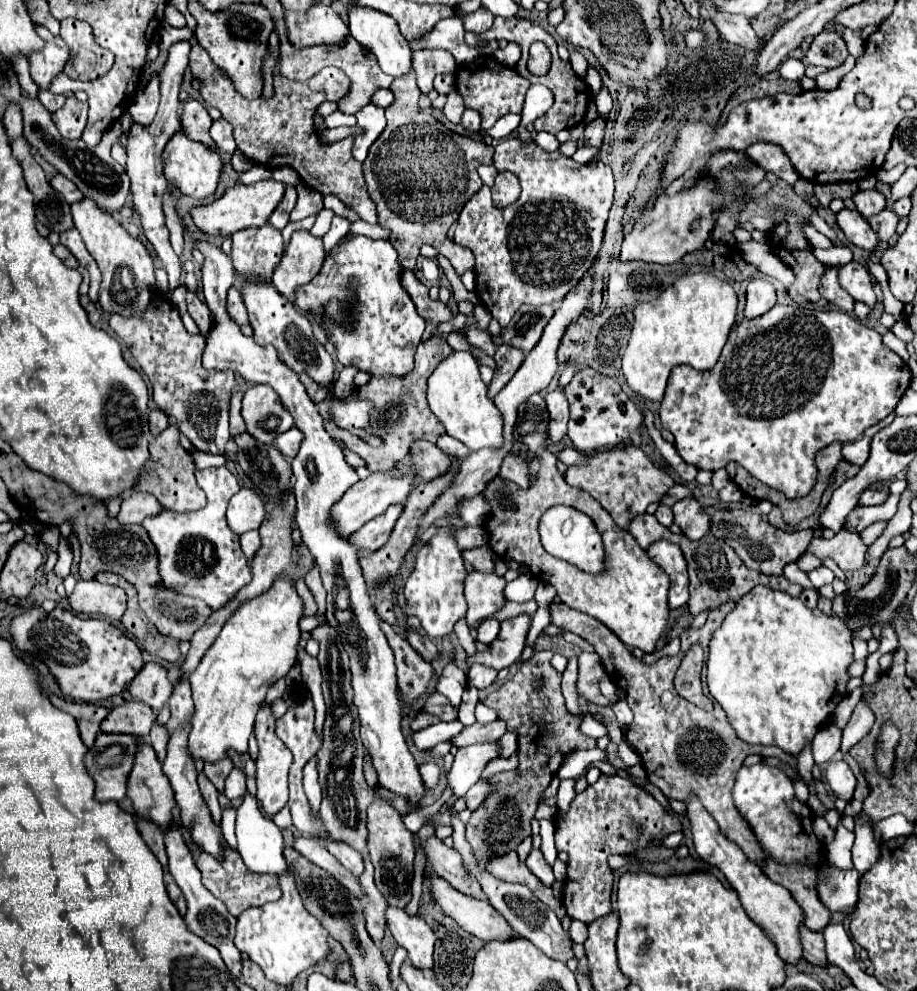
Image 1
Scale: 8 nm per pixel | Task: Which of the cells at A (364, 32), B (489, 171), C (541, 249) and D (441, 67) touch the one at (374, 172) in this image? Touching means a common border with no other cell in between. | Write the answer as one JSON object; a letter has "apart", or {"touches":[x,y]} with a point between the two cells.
{"A":{"touches":[403,74]},"B":{"touches":[478,173]},"C":{"touches":[466,248]},"D":{"touches":[416,83]}}

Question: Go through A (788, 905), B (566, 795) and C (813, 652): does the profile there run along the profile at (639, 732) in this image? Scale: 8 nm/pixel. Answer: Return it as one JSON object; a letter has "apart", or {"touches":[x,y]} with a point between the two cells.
{"A":{"touches":[720,827]},"B":"apart","C":{"touches":[722,707]}}

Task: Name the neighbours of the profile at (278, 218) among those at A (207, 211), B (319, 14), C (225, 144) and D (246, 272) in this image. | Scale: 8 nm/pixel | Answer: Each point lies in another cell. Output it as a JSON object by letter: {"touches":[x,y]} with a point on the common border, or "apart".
{"A":{"touches":[276,206]},"B":"apart","C":"apart","D":{"touches":[272,227]}}

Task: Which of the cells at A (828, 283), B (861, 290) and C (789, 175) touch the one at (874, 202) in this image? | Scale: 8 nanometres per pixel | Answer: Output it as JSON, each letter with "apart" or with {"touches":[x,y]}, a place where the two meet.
{"A":"apart","B":"apart","C":"apart"}

